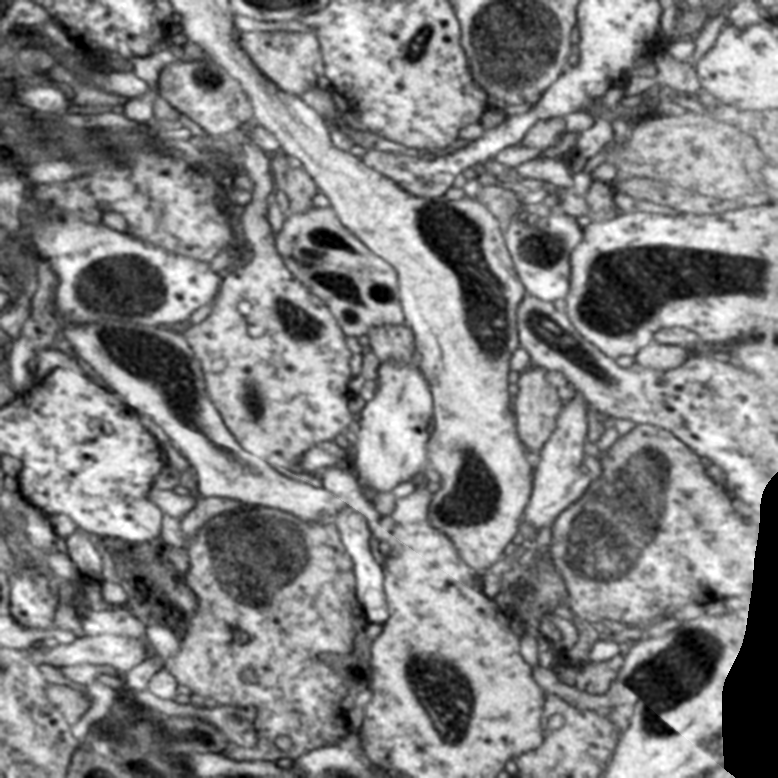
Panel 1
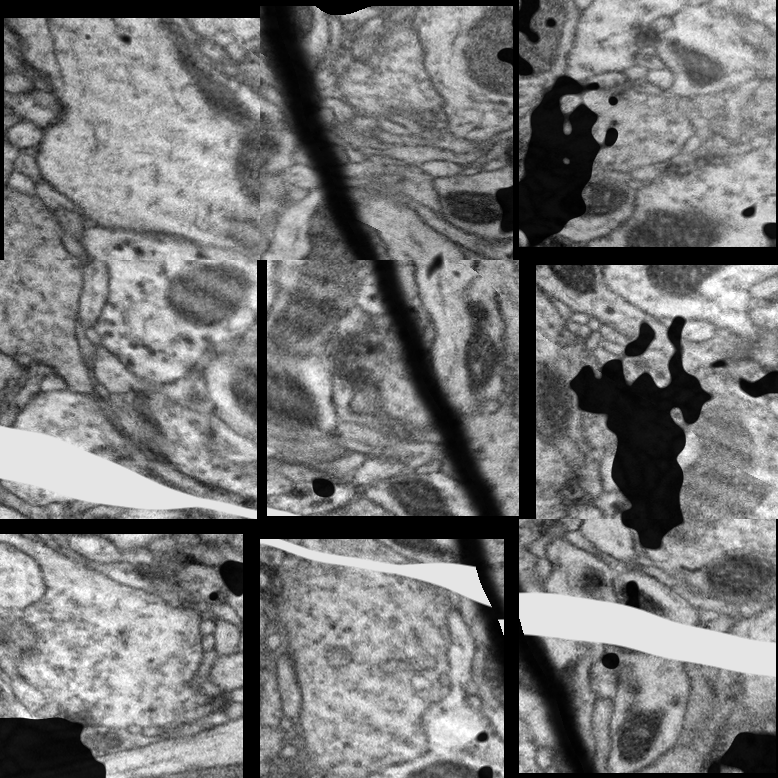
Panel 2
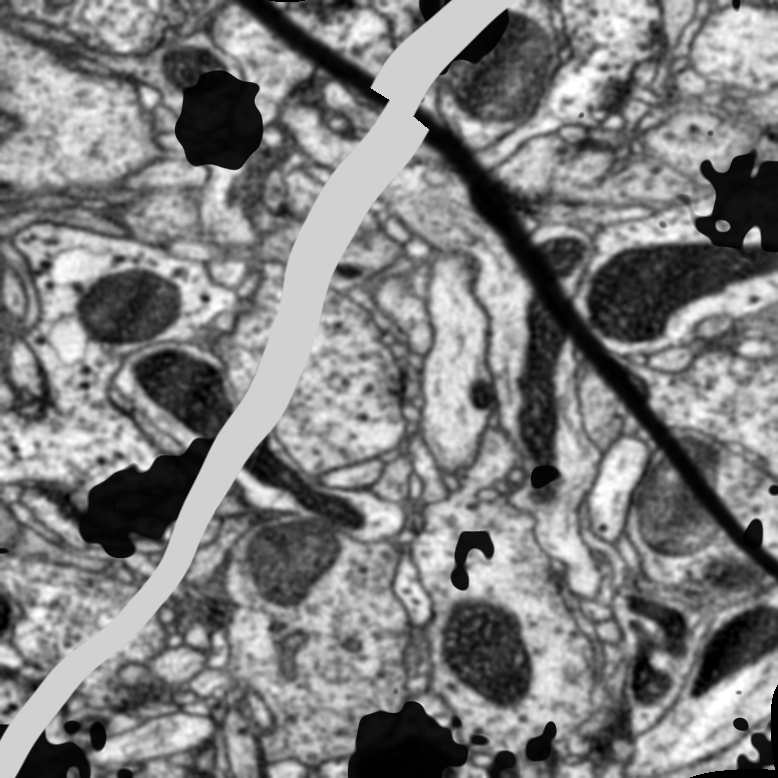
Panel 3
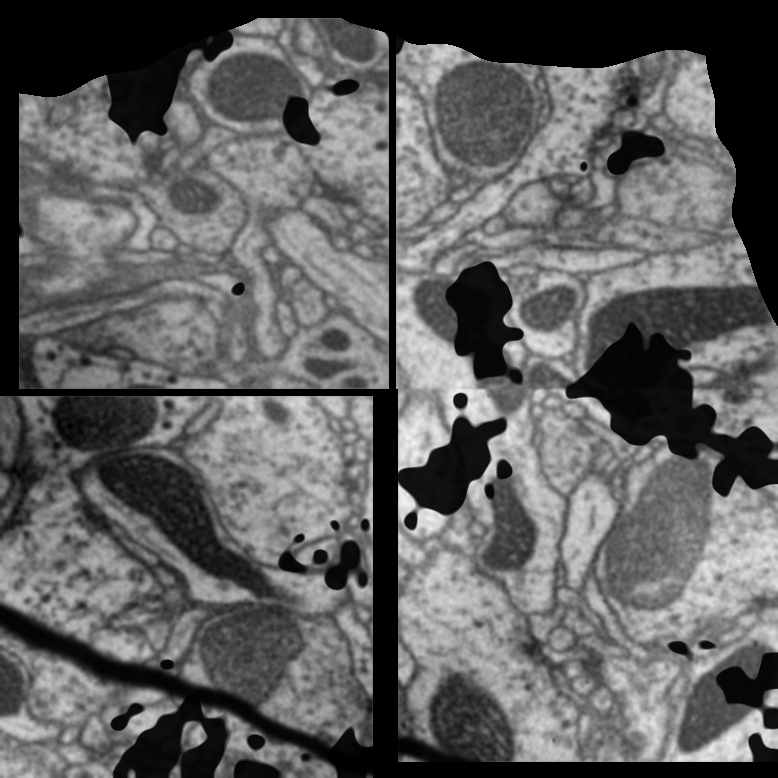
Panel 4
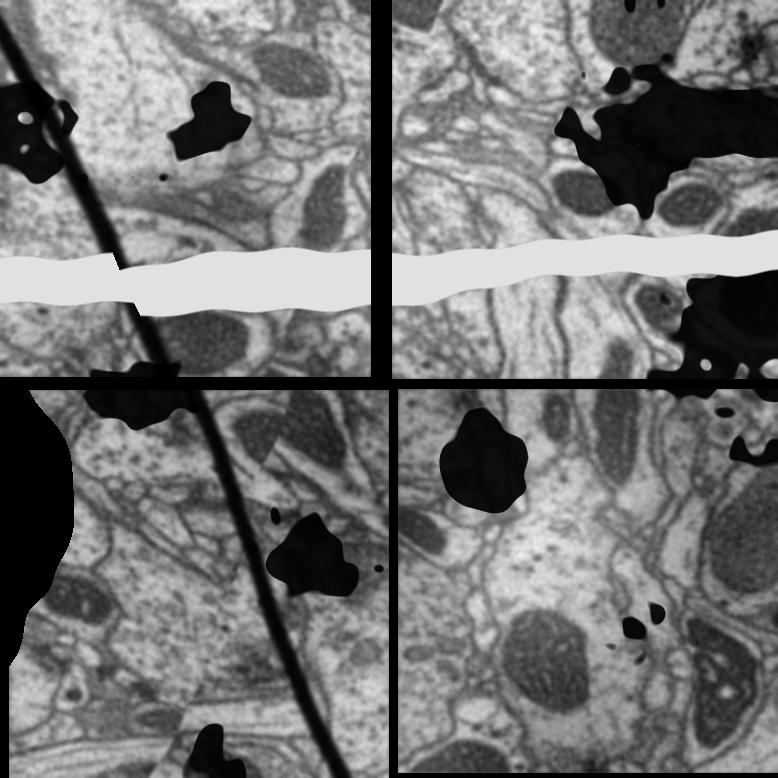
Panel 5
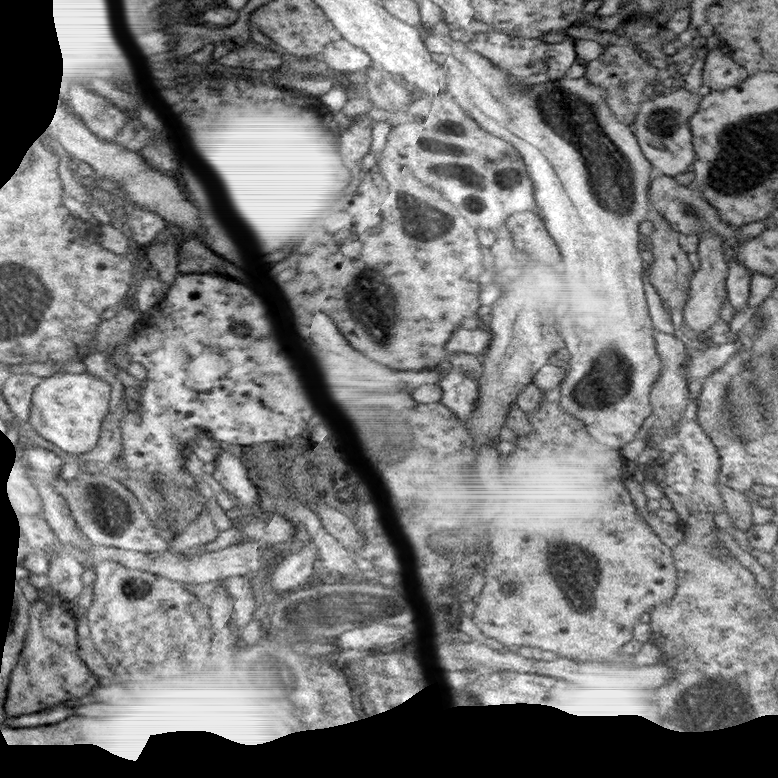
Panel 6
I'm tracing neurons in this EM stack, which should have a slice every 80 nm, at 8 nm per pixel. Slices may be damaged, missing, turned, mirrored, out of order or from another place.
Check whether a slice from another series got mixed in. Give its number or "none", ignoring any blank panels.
none

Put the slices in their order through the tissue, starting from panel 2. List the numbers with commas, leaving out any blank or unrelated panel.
2, 5, 3, 4, 1, 6

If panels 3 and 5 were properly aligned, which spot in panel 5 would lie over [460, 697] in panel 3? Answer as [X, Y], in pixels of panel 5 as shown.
[516, 711]

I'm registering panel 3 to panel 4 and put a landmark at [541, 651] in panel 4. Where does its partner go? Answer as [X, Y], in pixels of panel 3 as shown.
[564, 593]

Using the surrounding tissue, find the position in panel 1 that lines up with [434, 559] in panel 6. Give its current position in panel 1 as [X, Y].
[320, 677]

